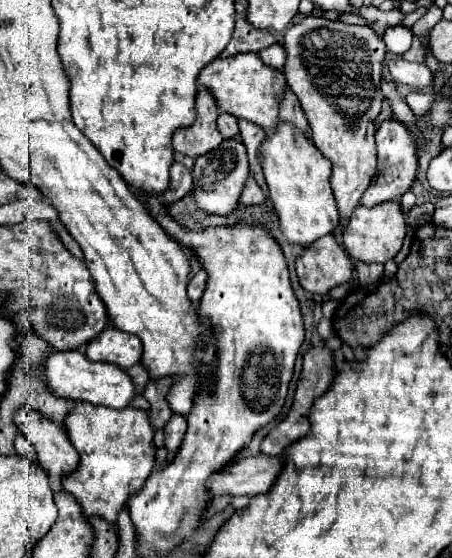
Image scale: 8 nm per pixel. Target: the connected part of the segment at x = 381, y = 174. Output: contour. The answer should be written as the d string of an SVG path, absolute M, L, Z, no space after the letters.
M389 119L383 121L381 127L377 129L377 157L379 157L379 165L375 173L365 197L361 199L361 203L365 207L383 203L383 201L397 201L405 191L409 191L409 187L415 181L415 173L417 173L417 159L415 159L415 141L411 139L407 127L403 123L399 123L397 119Z

